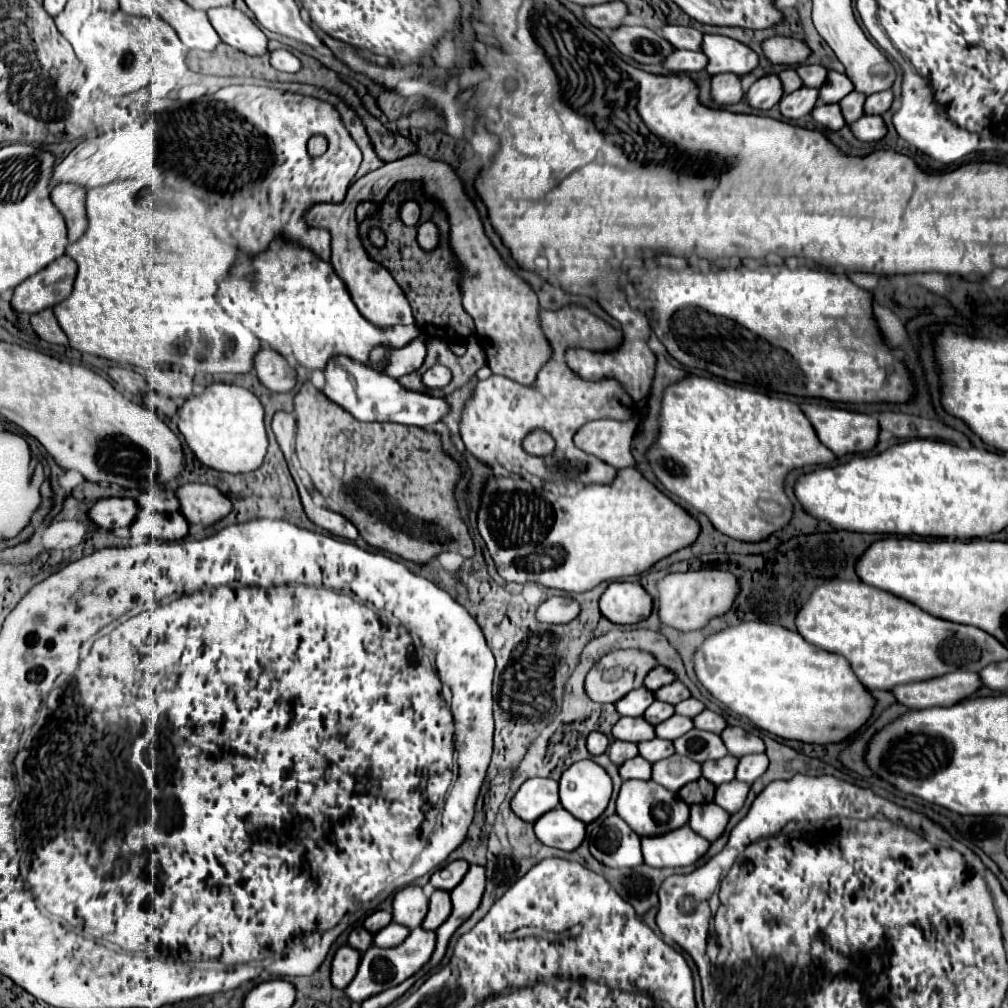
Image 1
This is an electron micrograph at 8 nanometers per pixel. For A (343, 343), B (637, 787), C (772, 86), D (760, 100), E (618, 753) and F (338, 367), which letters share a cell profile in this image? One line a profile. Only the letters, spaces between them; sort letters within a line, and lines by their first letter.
A
B
C D
E
F

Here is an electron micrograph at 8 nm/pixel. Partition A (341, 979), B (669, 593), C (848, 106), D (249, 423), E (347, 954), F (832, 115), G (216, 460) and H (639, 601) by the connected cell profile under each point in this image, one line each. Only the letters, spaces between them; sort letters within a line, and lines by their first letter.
A E
B
C
D G
F
H

